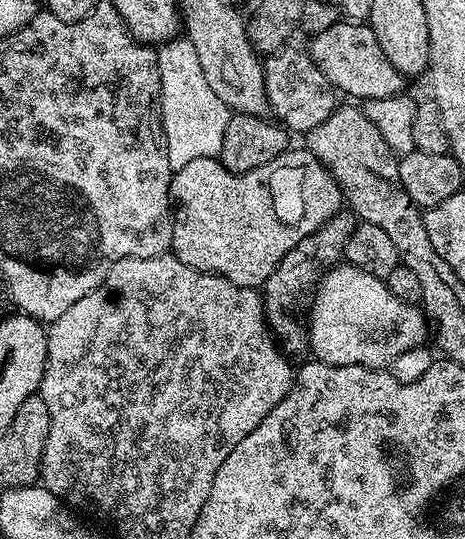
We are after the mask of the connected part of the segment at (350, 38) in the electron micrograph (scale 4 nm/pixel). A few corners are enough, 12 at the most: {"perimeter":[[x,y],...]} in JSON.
{"perimeter":[[370,23],[314,33],[309,55],[334,88],[388,100],[405,77]]}

